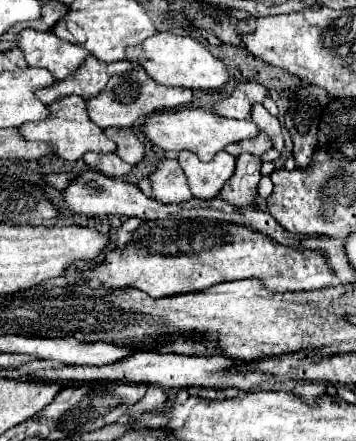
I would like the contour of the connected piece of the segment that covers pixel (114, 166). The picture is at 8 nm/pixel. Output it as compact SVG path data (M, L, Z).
M86 152L84 158L82 158L92 170L96 172L102 172L106 176L112 176L112 178L120 178L120 176L126 176L130 172L130 164L124 162L120 156L116 154L96 154L96 152Z

